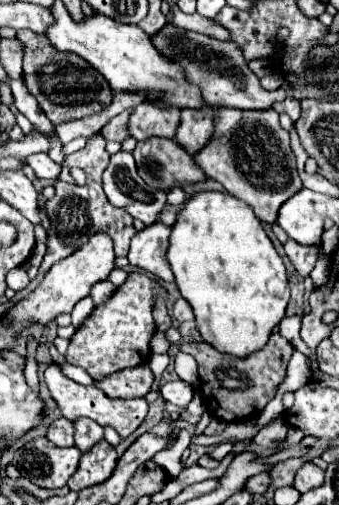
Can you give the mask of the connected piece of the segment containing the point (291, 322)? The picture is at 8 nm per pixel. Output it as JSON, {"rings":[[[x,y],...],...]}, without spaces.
{"rings":[[[286,315],[280,323],[278,323],[278,331],[282,337],[286,337],[294,347],[296,347],[302,354],[306,357],[312,359],[311,370],[318,369],[318,360],[315,350],[311,350],[300,338],[300,326],[301,326],[302,317],[298,315]]]}

